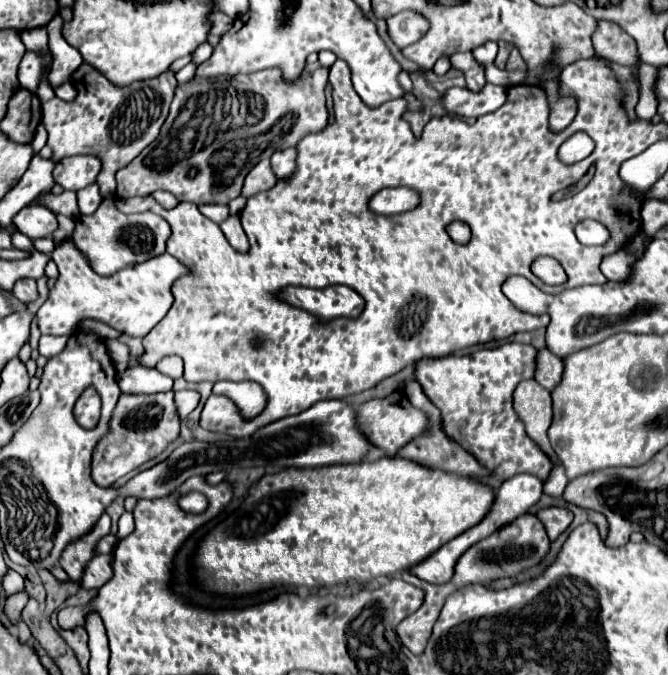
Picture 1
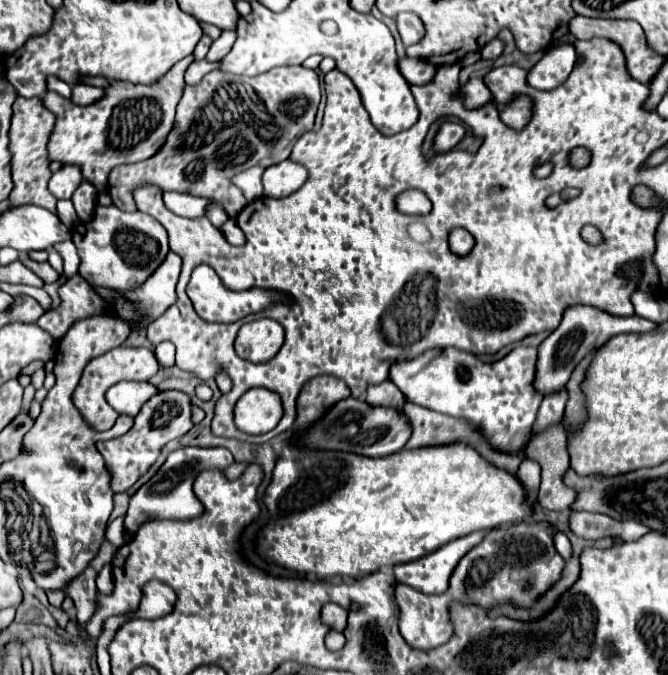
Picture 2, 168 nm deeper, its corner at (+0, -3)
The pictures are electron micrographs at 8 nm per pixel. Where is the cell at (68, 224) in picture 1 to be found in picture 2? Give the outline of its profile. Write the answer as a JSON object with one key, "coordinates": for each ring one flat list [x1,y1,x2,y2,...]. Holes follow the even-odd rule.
{"coordinates":[[17,97,13,105,13,117,11,117,11,129,9,129,9,151,13,155,13,183,15,189,11,191,9,201,13,205,39,205,47,207,49,211,55,209,55,197,49,193,47,183,51,179,51,169,49,169,49,155,47,155,47,139,51,133,51,127,55,123,55,117,51,111,47,111,41,103,39,97]]}

